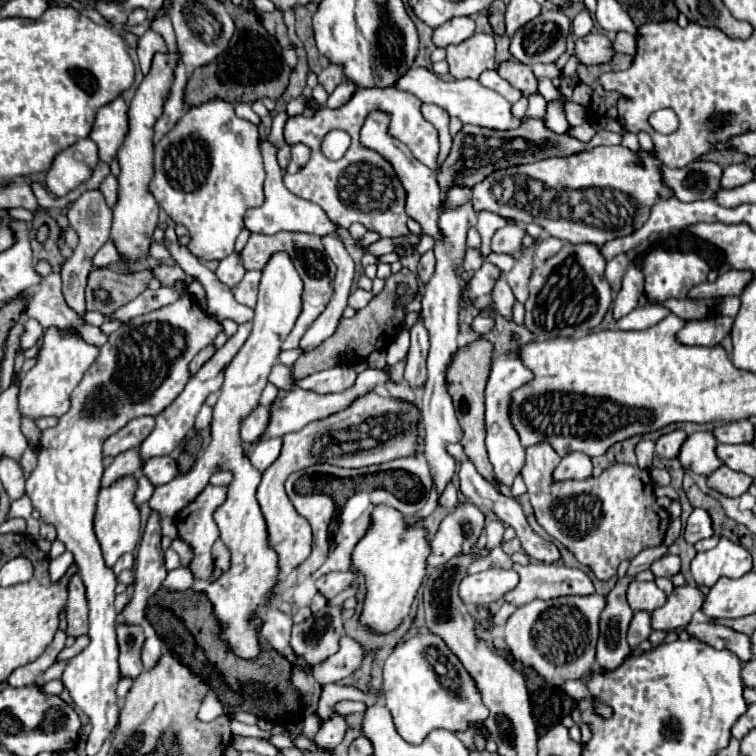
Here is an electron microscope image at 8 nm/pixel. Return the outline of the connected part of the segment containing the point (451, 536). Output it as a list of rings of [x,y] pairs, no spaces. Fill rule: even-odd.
[[[458,503],[458,507],[444,517],[440,529],[430,539],[428,565],[440,567],[460,551],[468,551],[484,529],[484,513],[474,503]]]

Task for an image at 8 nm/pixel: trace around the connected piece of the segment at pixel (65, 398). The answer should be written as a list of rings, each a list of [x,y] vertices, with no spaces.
[[[50,327],[44,331],[44,345],[38,353],[36,365],[22,377],[20,395],[18,395],[18,411],[26,419],[40,417],[60,417],[70,409],[70,395],[76,385],[82,381],[88,367],[96,361],[98,347],[84,343],[80,335],[74,337],[58,337],[58,329]]]

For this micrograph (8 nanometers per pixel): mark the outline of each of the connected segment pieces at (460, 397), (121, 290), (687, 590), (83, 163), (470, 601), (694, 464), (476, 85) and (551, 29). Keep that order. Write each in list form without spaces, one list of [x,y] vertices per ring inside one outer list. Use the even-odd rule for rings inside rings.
[[[478,339],[478,341],[468,343],[464,349],[460,349],[448,367],[448,393],[452,395],[452,401],[456,407],[456,417],[458,417],[458,423],[462,427],[462,433],[464,433],[460,443],[462,443],[466,455],[474,461],[478,473],[486,481],[494,481],[494,471],[492,471],[492,465],[488,461],[488,453],[486,453],[486,445],[484,445],[484,437],[486,437],[484,389],[488,383],[490,367],[492,367],[492,353],[494,353],[494,345],[488,339]]]
[[[94,269],[88,275],[86,309],[88,311],[100,311],[102,315],[108,317],[112,311],[120,309],[124,303],[132,301],[138,293],[142,293],[152,279],[154,279],[152,271],[138,271],[138,273],[132,273],[132,275],[124,275],[124,273],[114,273],[110,269]],[[94,283],[100,285],[100,287],[104,287],[104,289],[108,289],[110,295],[114,297],[114,301],[108,303],[108,305],[96,303],[94,297],[92,297]]]
[[[682,585],[674,587],[664,607],[652,611],[652,627],[660,631],[674,631],[686,627],[692,621],[692,615],[702,607],[704,593],[698,587]]]
[[[90,139],[76,141],[54,157],[52,167],[46,173],[46,189],[56,197],[64,197],[66,193],[90,179],[96,163],[96,143],[92,143]]]
[[[488,569],[476,575],[468,575],[460,583],[460,599],[468,607],[488,605],[492,601],[502,599],[508,591],[512,591],[518,583],[518,575],[514,569]]]
[[[698,431],[686,437],[680,447],[678,459],[684,469],[708,477],[716,467],[720,467],[720,459],[716,459],[716,439],[710,431]]]
[[[410,67],[406,73],[402,73],[396,83],[396,89],[408,91],[416,95],[422,103],[434,103],[442,109],[448,111],[448,115],[458,117],[462,123],[478,125],[478,127],[488,127],[488,129],[514,129],[520,125],[520,119],[516,119],[510,113],[510,103],[498,95],[492,89],[486,89],[480,81],[476,79],[462,79],[462,81],[442,81],[436,73],[424,67]]]
[[[550,9],[528,21],[510,41],[514,59],[526,65],[554,63],[566,51],[570,19],[562,9]]]

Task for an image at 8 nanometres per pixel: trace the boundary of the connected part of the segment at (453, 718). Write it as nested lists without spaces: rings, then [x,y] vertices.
[[[420,633],[412,639],[398,645],[392,655],[384,663],[384,705],[392,713],[396,731],[400,737],[412,745],[420,745],[434,729],[448,729],[448,731],[466,731],[474,729],[480,731],[484,727],[484,721],[488,719],[488,707],[482,703],[482,695],[476,687],[476,681],[470,677],[470,673],[464,669],[460,659],[448,649],[448,645],[432,633]]]

